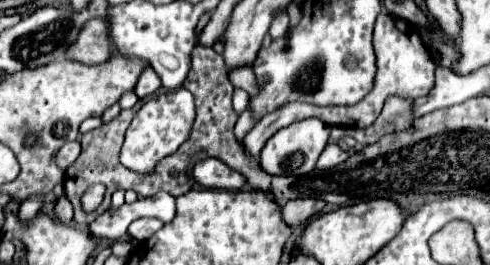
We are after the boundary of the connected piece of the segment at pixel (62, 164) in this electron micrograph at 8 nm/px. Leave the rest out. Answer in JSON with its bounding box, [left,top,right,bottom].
[55,141,79,171]

